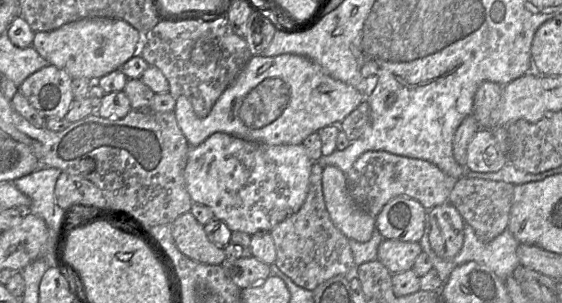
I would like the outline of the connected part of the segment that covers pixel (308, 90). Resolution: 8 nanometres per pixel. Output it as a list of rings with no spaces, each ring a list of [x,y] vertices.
[[[252,55],[206,117],[198,117],[184,95],[176,98],[174,113],[190,147],[200,145],[217,132],[266,145],[298,145],[324,127],[337,125],[340,130],[342,121],[363,101],[357,89],[331,77],[307,57]]]

